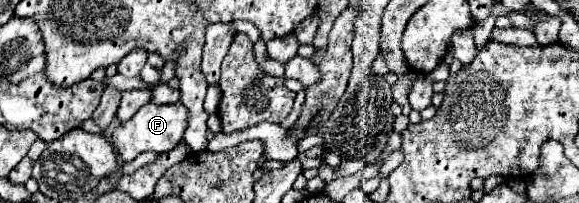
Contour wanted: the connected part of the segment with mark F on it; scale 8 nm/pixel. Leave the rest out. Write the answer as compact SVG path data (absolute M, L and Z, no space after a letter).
M148 103L148 105L140 107L138 113L128 123L120 123L114 129L112 145L118 151L122 161L132 161L134 157L138 157L144 151L166 153L182 141L186 127L188 127L188 109L184 109L182 103L174 103L174 105Z

